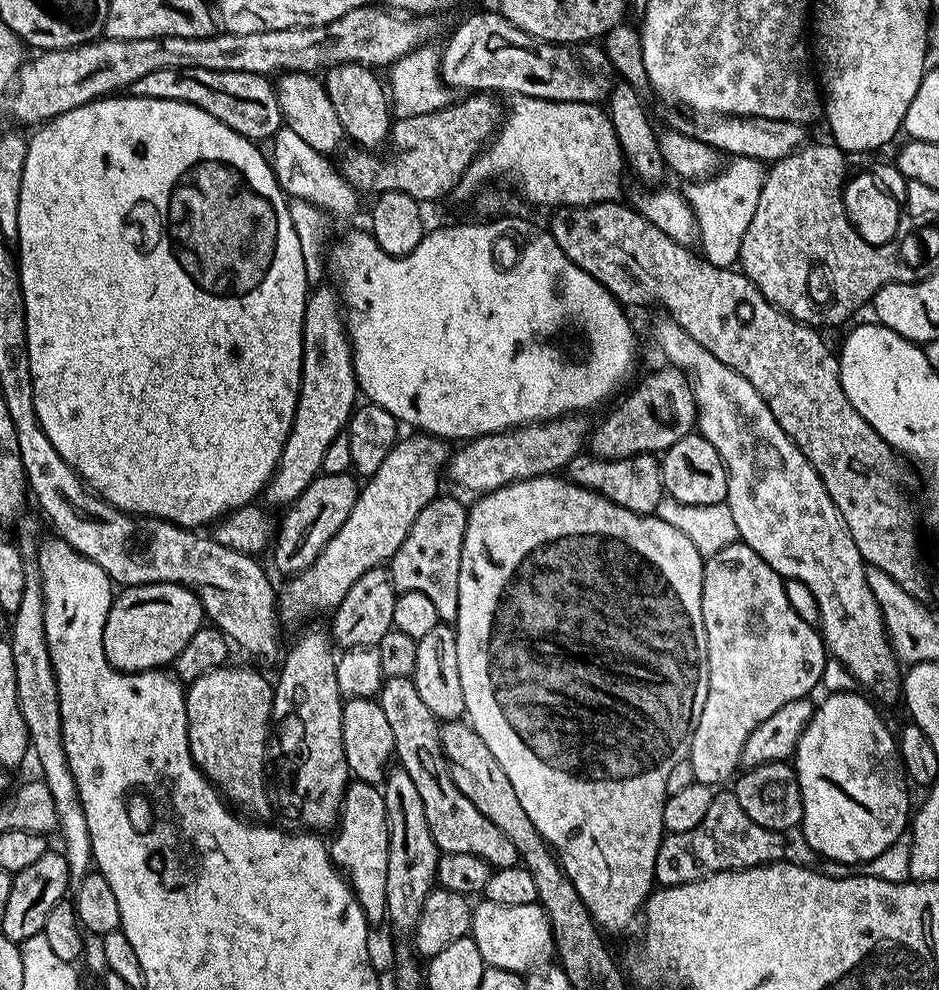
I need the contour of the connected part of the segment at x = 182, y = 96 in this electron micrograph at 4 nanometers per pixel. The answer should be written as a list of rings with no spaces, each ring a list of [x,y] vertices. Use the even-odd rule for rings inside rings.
[[[154,70],[146,78],[138,78],[130,89],[131,95],[142,98],[173,100],[193,104],[206,114],[218,118],[230,130],[242,134],[253,142],[271,141],[284,124],[284,115],[276,97],[273,81],[266,76],[245,72],[219,72],[218,70]]]

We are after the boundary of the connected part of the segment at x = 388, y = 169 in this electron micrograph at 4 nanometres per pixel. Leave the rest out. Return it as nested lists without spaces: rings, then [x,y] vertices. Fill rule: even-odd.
[[[472,94],[469,100],[449,102],[445,108],[430,114],[414,114],[413,116],[401,116],[392,125],[390,133],[390,145],[392,149],[384,157],[376,156],[375,151],[359,146],[349,147],[344,161],[339,162],[338,168],[348,180],[350,187],[357,193],[372,192],[405,192],[421,202],[427,200],[440,200],[443,196],[451,197],[455,193],[458,182],[474,158],[487,145],[488,141],[496,135],[502,123],[502,108],[495,95]]]

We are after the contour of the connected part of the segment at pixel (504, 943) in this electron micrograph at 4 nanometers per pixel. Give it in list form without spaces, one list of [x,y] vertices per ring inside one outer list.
[[[481,899],[472,910],[471,938],[478,945],[485,965],[521,974],[549,963],[553,959],[556,946],[552,939],[548,916],[538,903],[526,906],[502,906]]]

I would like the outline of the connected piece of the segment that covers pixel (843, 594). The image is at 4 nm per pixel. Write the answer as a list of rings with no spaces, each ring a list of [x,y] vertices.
[[[670,318],[663,319],[656,324],[656,344],[661,354],[668,359],[665,361],[671,367],[680,369],[692,385],[696,399],[696,428],[699,435],[704,436],[706,442],[714,446],[714,450],[718,450],[718,458],[722,458],[726,466],[726,503],[738,525],[740,540],[785,580],[806,582],[806,586],[810,586],[810,594],[814,594],[814,602],[818,602],[818,631],[824,638],[829,657],[848,668],[849,674],[861,684],[859,687],[869,688],[864,690],[871,693],[881,705],[892,704],[895,700],[897,703],[902,696],[902,665],[892,650],[882,610],[868,585],[864,560],[858,554],[858,546],[854,546],[854,538],[850,538],[850,530],[846,530],[846,522],[842,514],[838,514],[822,478],[818,478],[814,466],[802,454],[802,450],[798,450],[786,430],[778,426],[762,394],[758,394],[758,390],[754,390],[754,386],[750,386],[742,374],[730,370],[726,362],[718,362],[718,358],[714,358],[706,346],[698,346],[698,342],[690,338],[687,328],[678,326],[678,322]]]

